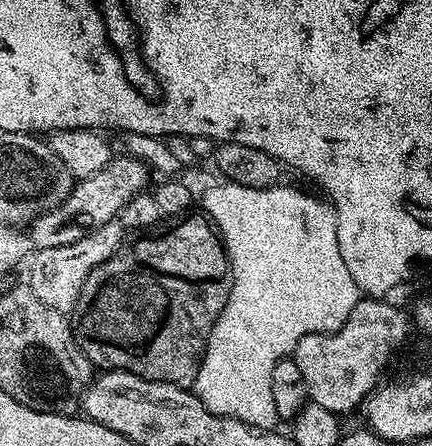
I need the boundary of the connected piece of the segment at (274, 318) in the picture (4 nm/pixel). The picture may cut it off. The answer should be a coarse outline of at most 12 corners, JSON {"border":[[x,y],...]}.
{"border":[[286,184],[199,206],[233,287],[195,393],[272,430],[271,368],[361,289],[337,216]]}

